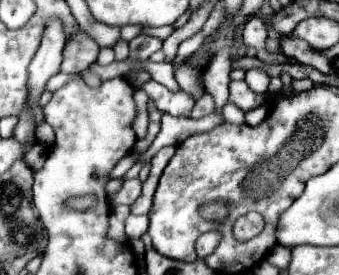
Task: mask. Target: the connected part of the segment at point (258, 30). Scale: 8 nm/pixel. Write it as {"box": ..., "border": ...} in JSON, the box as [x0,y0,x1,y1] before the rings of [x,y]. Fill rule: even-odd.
{"box":[242,16,286,62],"border":[[[252,16],[252,18],[244,24],[242,38],[244,38],[244,44],[246,44],[246,46],[254,46],[254,48],[258,50],[256,56],[260,56],[260,60],[268,60],[268,62],[282,60],[282,62],[286,62],[286,56],[284,56],[284,54],[268,54],[268,52],[264,50],[264,42],[266,42],[266,38],[268,38],[268,32],[266,32],[264,22],[262,22],[258,16]]]}

